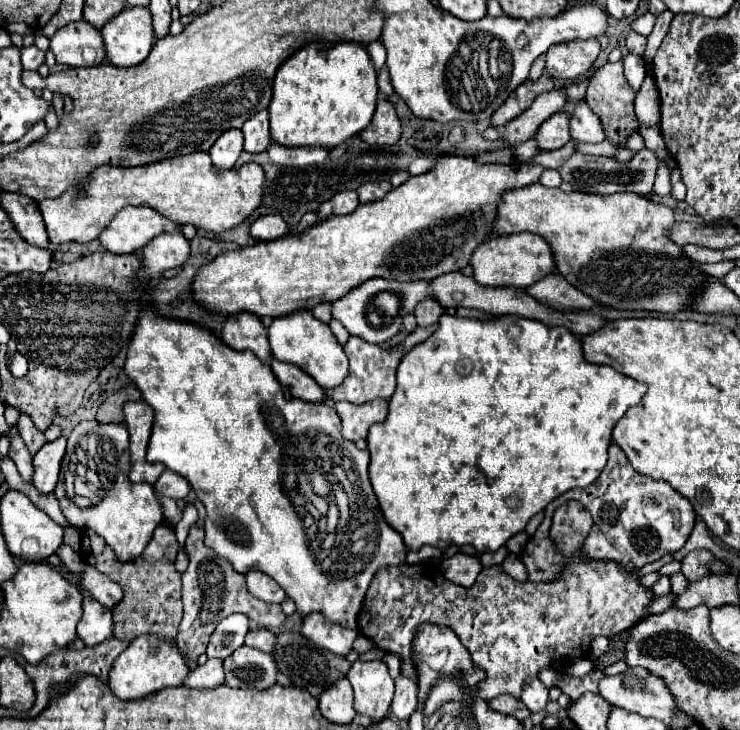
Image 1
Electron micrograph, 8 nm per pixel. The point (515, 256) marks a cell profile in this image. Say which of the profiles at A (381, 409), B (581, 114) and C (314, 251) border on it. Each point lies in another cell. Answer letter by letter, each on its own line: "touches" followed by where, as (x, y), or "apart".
A: apart
B: apart
C: touches (478, 246)

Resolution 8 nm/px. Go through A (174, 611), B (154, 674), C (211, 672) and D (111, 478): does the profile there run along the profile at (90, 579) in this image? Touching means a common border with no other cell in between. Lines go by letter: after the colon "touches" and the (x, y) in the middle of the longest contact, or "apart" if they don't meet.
A: touches (109, 578)
B: apart
C: apart
D: apart

